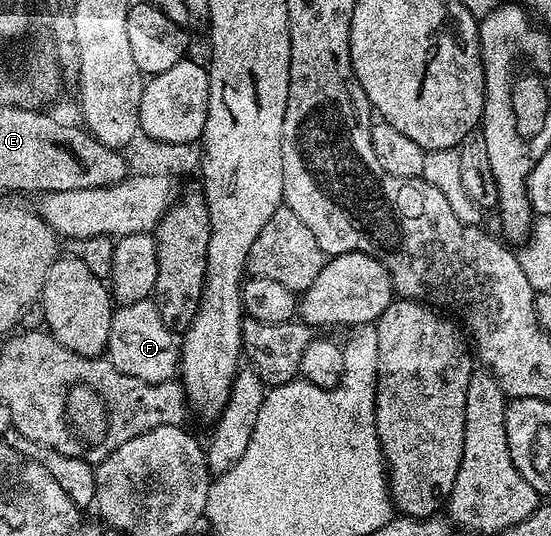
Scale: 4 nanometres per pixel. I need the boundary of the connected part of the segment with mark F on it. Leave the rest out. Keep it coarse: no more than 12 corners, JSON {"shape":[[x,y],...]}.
{"shape":[[151,299],[112,310],[105,355],[146,383],[174,380],[180,350]]}

